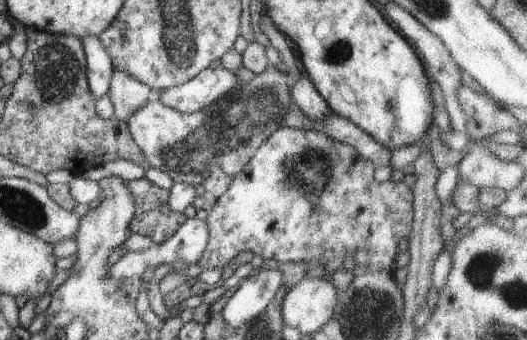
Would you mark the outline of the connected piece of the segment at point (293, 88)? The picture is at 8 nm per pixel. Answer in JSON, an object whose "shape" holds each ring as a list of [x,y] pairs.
{"shape":[[[305,74],[300,80],[290,82],[290,97],[294,105],[309,119],[321,123],[325,117],[331,114],[325,99],[317,92]]]}

